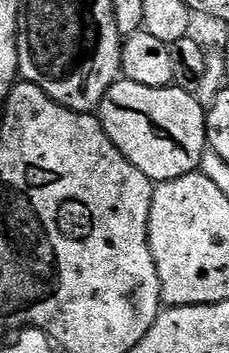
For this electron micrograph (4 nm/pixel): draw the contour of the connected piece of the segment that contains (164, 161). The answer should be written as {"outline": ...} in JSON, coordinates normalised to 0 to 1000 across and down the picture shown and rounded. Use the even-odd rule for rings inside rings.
{"outline":[[[524,221],[480,244],[480,255],[463,255],[428,309],[428,337],[472,388],[498,402],[507,422],[581,470],[620,482],[620,493],[638,493],[646,510],[668,516],[755,510],[860,484],[908,416],[900,357],[891,354],[900,306],[856,280],[860,275],[843,263],[764,244],[725,249],[616,244],[603,232]]]}

